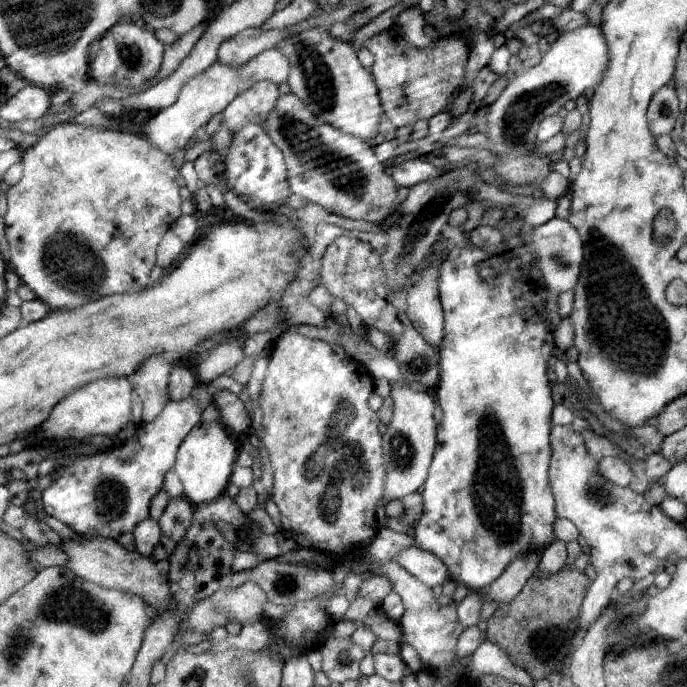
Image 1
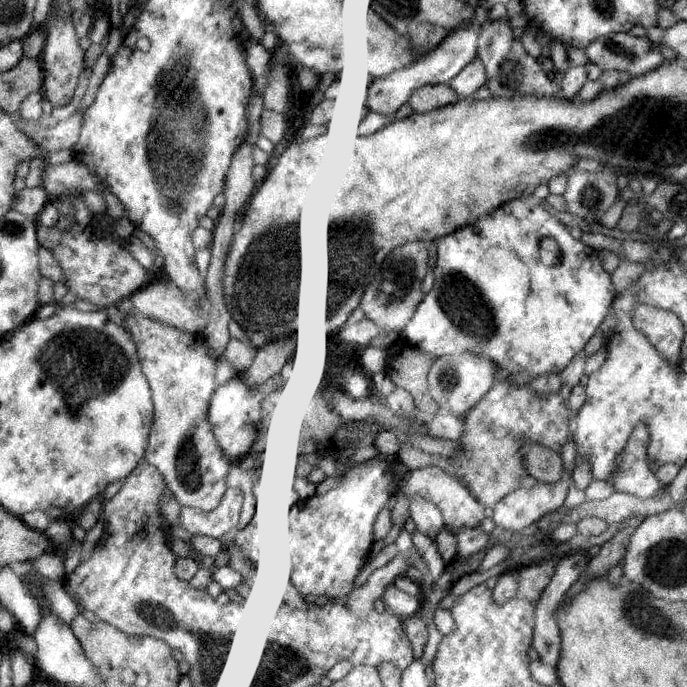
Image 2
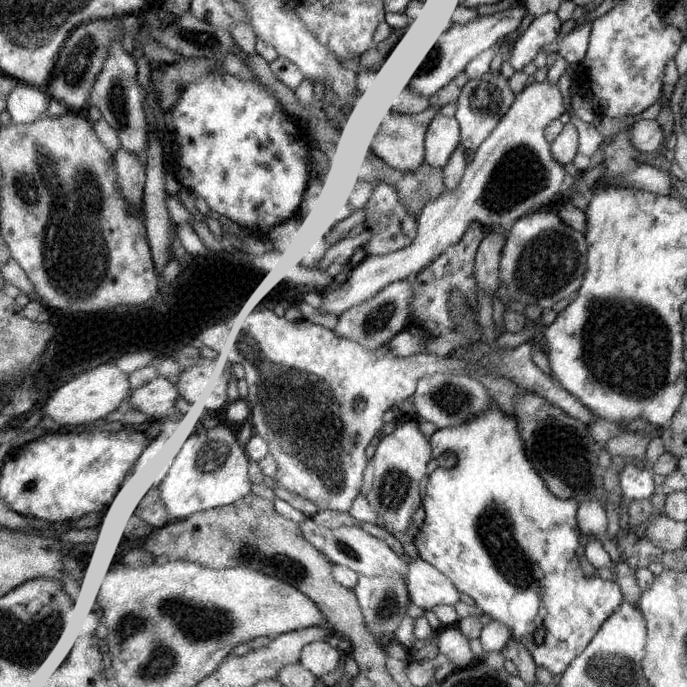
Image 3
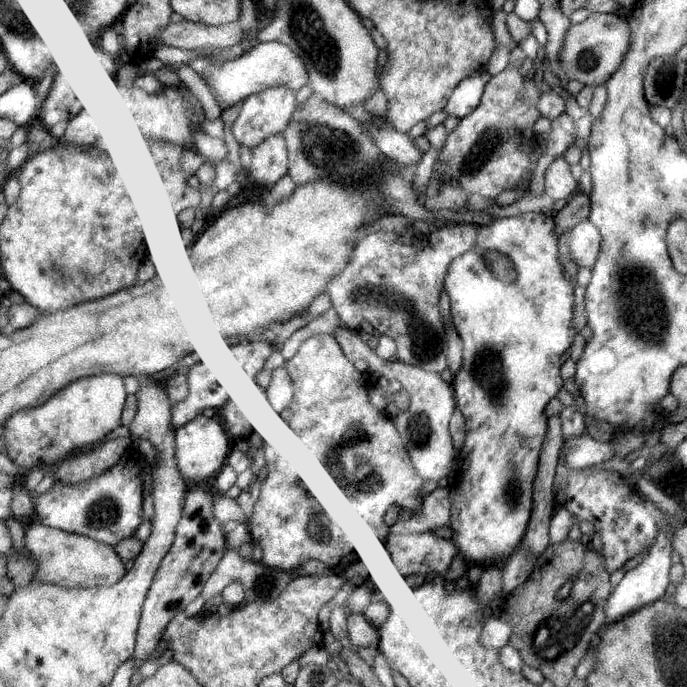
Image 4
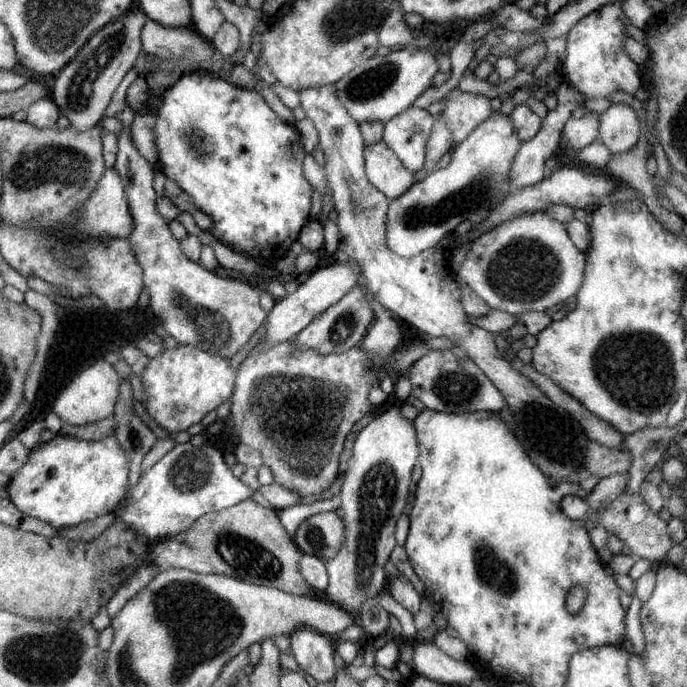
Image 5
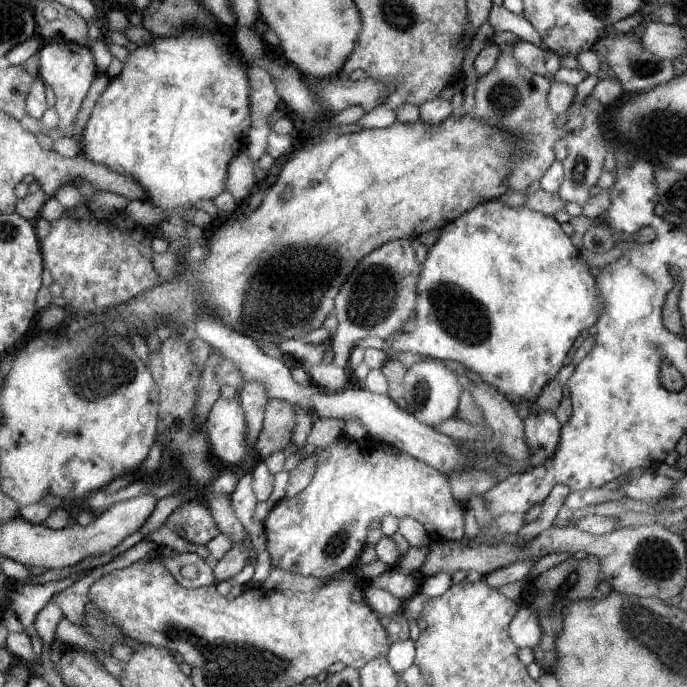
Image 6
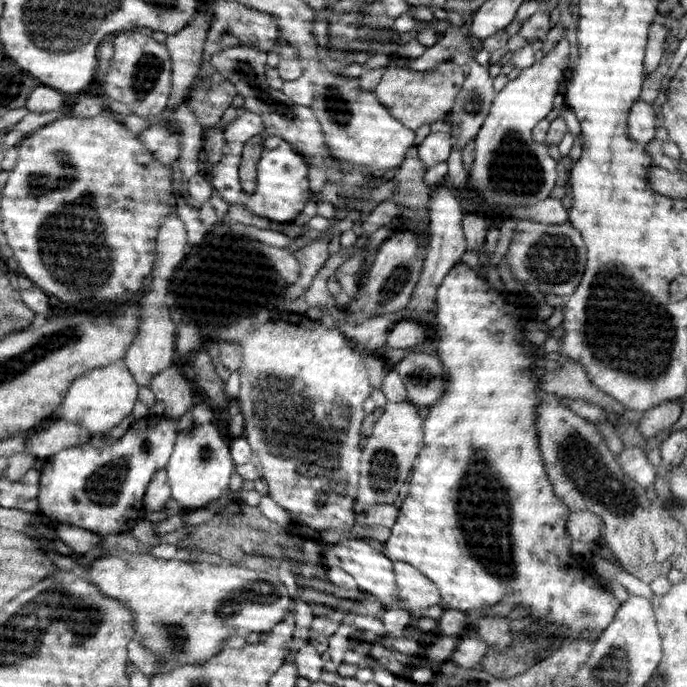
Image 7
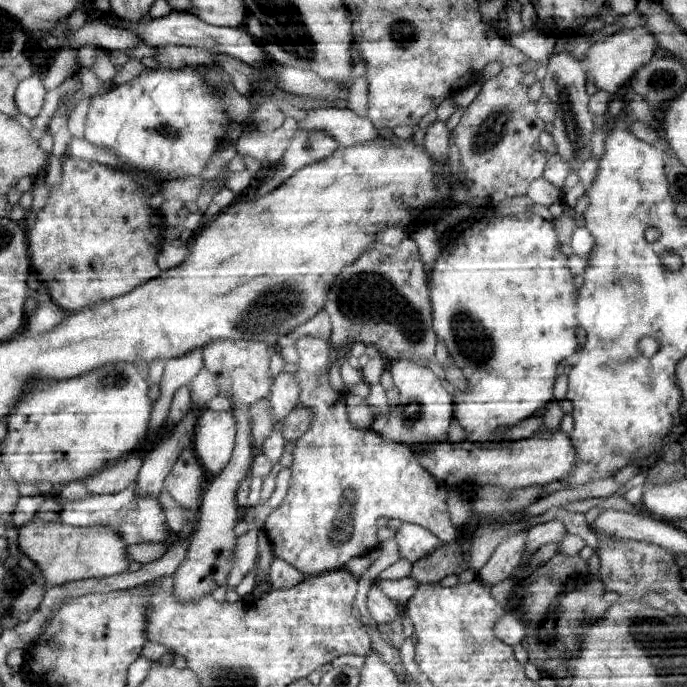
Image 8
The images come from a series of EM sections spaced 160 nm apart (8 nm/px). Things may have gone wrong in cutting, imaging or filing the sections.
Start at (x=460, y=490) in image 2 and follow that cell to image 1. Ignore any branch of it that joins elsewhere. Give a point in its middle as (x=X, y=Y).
(x=324, y=442)

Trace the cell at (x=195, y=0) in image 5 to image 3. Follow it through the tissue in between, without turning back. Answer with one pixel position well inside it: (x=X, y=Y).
(x=211, y=3)

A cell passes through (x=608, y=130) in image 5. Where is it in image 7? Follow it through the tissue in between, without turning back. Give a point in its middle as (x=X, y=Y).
(x=642, y=124)

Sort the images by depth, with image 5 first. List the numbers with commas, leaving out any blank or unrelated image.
5, 3, 7, 1, 4, 8, 6, 2

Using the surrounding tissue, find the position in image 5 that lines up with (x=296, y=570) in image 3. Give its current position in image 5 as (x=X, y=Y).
(x=285, y=572)

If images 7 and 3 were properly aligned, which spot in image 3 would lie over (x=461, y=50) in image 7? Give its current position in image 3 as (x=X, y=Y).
(x=478, y=38)

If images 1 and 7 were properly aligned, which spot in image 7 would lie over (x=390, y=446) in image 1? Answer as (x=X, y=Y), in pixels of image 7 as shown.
(x=376, y=448)

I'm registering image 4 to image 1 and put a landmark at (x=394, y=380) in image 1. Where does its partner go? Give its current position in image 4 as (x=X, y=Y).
(x=408, y=378)

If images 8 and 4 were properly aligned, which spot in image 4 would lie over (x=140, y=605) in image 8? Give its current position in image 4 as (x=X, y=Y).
(x=124, y=609)

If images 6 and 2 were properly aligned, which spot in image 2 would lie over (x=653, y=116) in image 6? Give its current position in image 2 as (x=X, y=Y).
(x=657, y=117)

